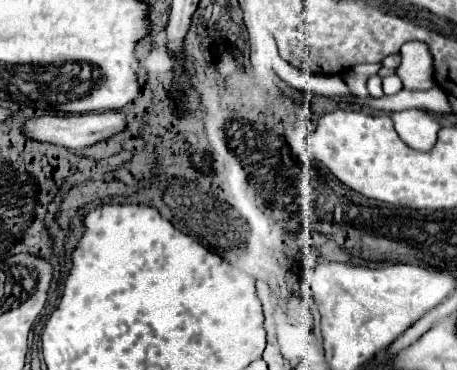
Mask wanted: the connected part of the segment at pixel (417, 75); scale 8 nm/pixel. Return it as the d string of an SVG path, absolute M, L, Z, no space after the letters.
M408 42L402 48L402 62L396 68L404 88L408 90L430 90L436 86L432 80L432 56L428 56L428 46L420 42Z

